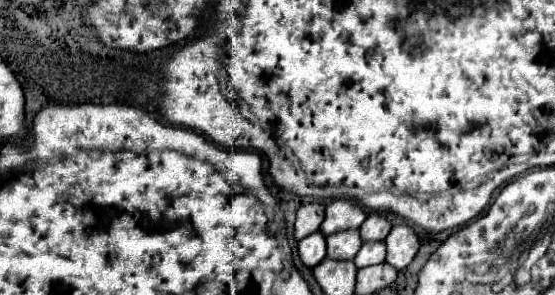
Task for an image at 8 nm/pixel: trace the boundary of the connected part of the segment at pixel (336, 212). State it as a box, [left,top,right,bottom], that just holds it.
[320,199,368,237]

